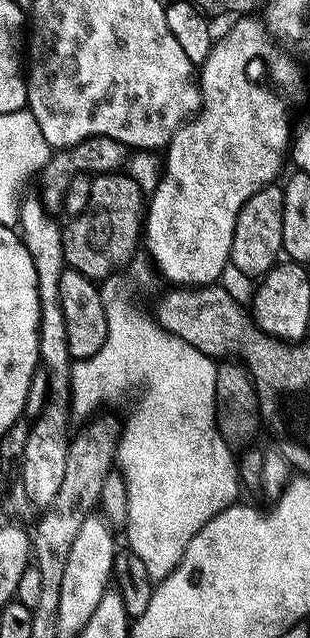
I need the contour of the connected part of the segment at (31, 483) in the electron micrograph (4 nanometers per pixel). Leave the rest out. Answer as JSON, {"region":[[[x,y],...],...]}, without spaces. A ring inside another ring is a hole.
{"region":[[[24,195],[19,201],[19,223],[17,231],[22,236],[29,254],[33,257],[33,266],[37,269],[37,294],[39,295],[39,359],[42,367],[47,367],[47,384],[51,387],[51,396],[44,403],[43,409],[30,421],[29,439],[25,442],[25,454],[21,465],[21,483],[24,493],[29,494],[36,509],[42,510],[57,498],[57,490],[65,474],[65,458],[69,443],[67,420],[69,421],[69,405],[71,403],[71,366],[72,358],[69,354],[69,337],[65,331],[65,314],[61,311],[61,274],[64,270],[63,262],[63,228],[55,221],[56,217],[48,212],[42,199],[38,195]]]}

